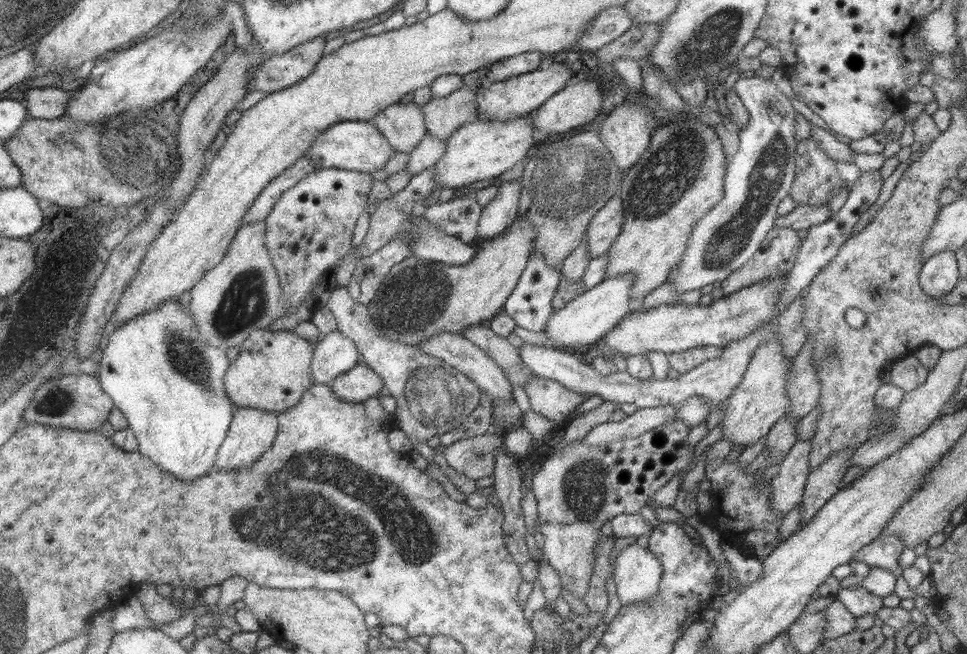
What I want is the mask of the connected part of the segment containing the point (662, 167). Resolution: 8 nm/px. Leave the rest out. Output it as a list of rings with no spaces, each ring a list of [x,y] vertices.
[[[692,113],[674,117],[673,120],[670,119],[652,131],[646,152],[643,152],[637,163],[624,173],[618,187],[624,219],[620,233],[606,252],[609,259],[603,278],[623,274],[633,275],[631,299],[646,297],[649,292],[668,280],[672,268],[678,264],[687,248],[690,232],[695,223],[722,199],[726,157],[720,136],[721,133],[703,124]]]

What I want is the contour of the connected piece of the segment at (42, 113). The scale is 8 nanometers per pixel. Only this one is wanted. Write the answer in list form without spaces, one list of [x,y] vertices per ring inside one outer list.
[[[35,88],[24,97],[31,118],[55,120],[66,114],[71,90],[61,88]]]

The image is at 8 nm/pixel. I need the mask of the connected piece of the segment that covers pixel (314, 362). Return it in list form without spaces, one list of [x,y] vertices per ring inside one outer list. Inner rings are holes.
[[[338,333],[320,336],[314,346],[309,367],[311,384],[331,383],[337,376],[347,372],[359,362],[357,347],[350,338]]]

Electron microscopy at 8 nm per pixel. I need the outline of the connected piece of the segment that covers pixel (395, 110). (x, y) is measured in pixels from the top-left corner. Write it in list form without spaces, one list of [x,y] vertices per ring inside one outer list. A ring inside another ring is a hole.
[[[412,100],[386,106],[371,122],[395,152],[410,153],[426,133],[422,108]]]

